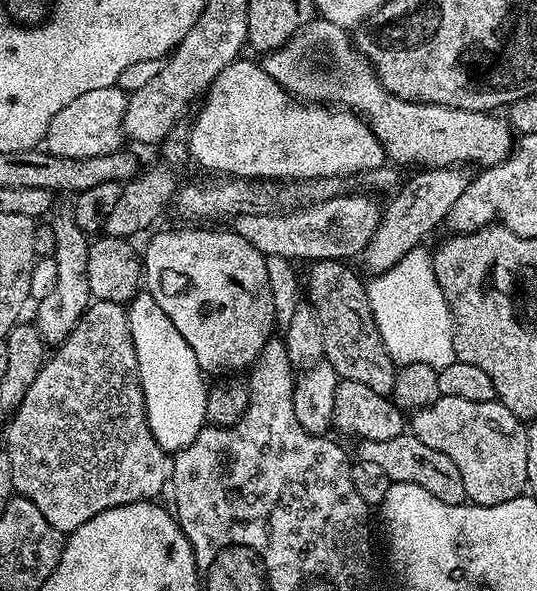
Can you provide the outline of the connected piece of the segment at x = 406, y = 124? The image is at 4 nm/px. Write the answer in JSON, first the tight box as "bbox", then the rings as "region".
{"bbox":[263,18,515,168],"region":[[[314,18],[310,24],[302,26],[282,48],[264,53],[263,67],[294,98],[356,112],[369,125],[375,138],[379,138],[385,147],[386,157],[390,161],[398,160],[393,161],[398,165],[417,163],[417,166],[426,168],[452,168],[477,164],[481,168],[490,168],[492,164],[503,162],[515,147],[515,133],[502,117],[501,120],[497,117],[500,115],[468,112],[438,104],[419,104],[416,100],[404,100],[388,92],[379,82],[377,71],[369,65],[368,58],[353,43],[350,33],[335,26],[335,22]]]}

